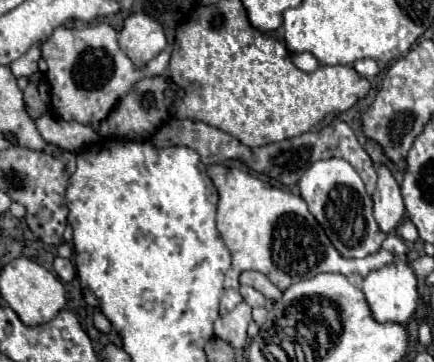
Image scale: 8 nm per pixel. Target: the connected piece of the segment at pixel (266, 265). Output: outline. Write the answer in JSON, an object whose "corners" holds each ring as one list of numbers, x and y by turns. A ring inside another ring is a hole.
{"corners":[[209,166,209,178,213,180,217,192,219,192,219,204,217,204,217,230,225,242,225,246,231,252,231,268,225,274,225,288,239,288,239,274,243,270,255,270,261,272,265,276,269,276,269,280,279,288,279,290,287,290,291,284,301,282,301,280,309,280,321,272,343,272,345,276,349,274,361,274,363,278,367,276,367,272,381,268,383,264,389,264,393,260,393,254,387,250,379,250,377,254,365,256,361,260,353,260,353,258,343,258,337,248,331,244,331,240,327,238,327,234,323,232,323,228,319,226,319,222,315,220,315,216,307,210,307,204,301,196,295,196,285,188,276,188,269,182,261,180,255,175,235,166]]}

